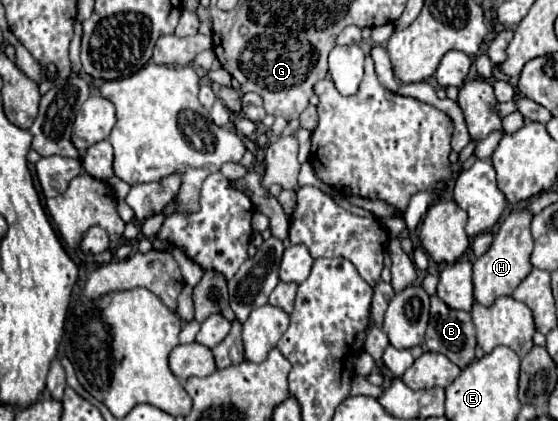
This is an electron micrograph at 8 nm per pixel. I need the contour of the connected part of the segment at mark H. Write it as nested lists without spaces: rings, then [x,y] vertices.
[[[514,209],[500,225],[498,233],[494,235],[492,247],[476,259],[474,263],[474,297],[476,303],[480,305],[492,305],[496,297],[510,295],[518,285],[524,275],[532,269],[530,263],[530,253],[532,253],[532,235],[530,235],[530,223],[532,223],[532,213],[526,209]]]

